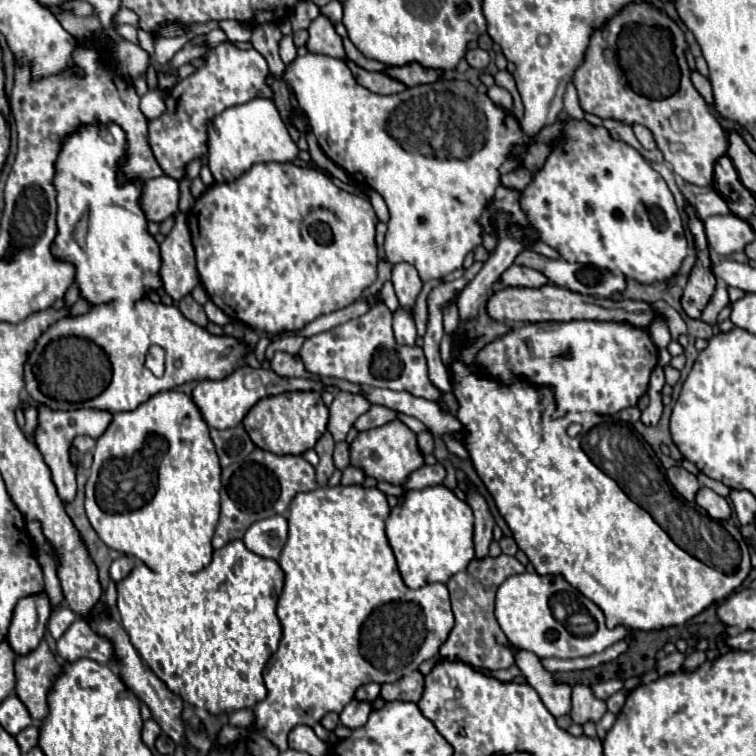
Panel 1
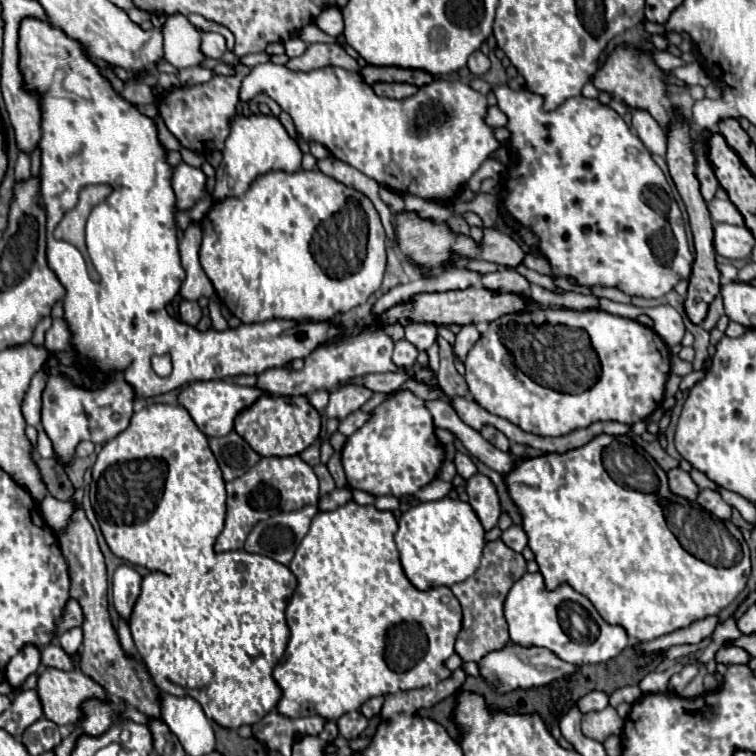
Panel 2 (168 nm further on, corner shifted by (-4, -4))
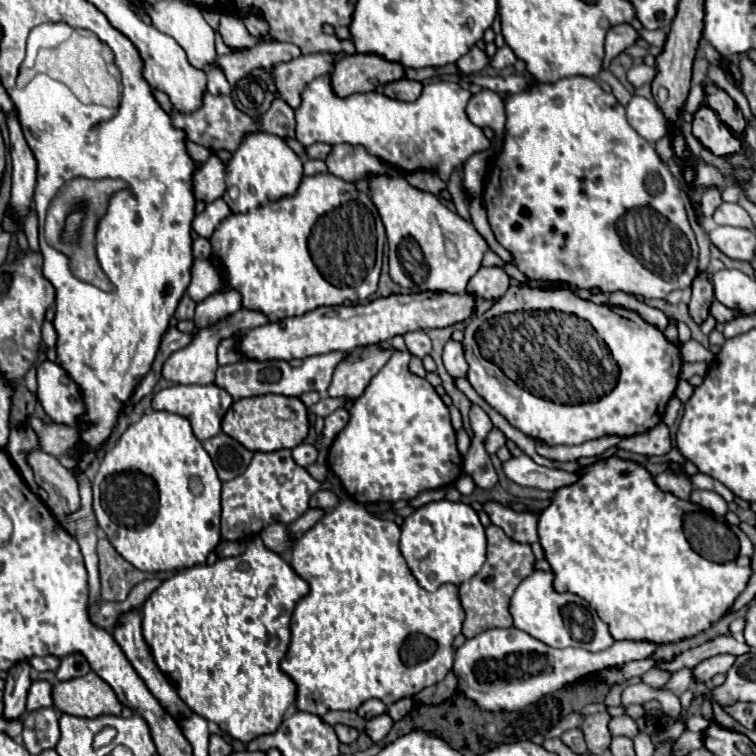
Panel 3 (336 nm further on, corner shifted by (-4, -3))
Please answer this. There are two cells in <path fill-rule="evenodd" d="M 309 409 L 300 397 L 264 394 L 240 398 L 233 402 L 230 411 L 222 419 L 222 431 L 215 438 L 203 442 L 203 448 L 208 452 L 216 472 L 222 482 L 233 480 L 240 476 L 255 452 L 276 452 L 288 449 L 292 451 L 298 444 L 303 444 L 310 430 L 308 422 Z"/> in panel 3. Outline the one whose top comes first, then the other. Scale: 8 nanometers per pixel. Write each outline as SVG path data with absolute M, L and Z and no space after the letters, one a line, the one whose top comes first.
M264 394L240 398L233 402L230 411L222 419L222 431L243 444L247 450L255 452L276 452L288 449L292 451L303 444L310 430L309 409L300 397Z
M226 433L205 440L203 448L212 458L212 463L222 482L240 476L254 457L254 453Z

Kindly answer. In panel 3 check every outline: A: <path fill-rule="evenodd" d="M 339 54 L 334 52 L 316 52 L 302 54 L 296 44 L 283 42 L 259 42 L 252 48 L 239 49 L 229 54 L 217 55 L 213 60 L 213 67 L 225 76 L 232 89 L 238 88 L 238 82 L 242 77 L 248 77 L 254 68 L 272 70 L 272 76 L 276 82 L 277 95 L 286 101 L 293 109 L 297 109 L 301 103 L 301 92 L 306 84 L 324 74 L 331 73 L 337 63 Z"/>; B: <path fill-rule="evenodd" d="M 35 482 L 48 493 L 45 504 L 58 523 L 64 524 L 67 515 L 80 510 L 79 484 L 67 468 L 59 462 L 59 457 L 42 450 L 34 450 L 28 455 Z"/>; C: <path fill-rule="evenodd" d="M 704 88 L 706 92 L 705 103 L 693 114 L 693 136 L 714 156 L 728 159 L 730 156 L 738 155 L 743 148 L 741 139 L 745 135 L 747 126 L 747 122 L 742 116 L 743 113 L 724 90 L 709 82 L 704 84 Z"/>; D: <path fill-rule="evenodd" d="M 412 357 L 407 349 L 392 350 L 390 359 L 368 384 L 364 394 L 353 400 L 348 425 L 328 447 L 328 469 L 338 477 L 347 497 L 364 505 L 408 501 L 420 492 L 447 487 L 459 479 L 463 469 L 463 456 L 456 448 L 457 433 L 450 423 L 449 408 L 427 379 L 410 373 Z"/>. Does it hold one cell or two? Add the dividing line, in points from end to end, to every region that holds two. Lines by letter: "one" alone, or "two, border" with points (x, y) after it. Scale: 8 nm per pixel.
A: two, border (302, 54), (287, 61), (274, 63), (270, 68)
B: one
C: two, border (704, 104), (732, 132), (741, 138)
D: one

